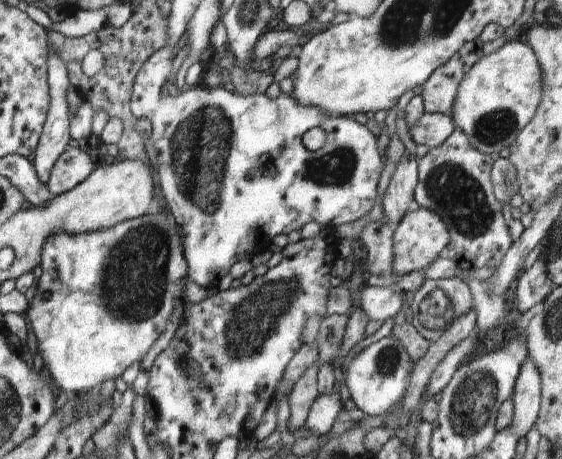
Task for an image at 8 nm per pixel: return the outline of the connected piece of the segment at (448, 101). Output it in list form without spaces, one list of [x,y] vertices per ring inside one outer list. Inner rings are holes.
[[[478,41],[464,42],[444,65],[436,68],[418,91],[425,111],[451,115],[460,80],[482,56]]]

